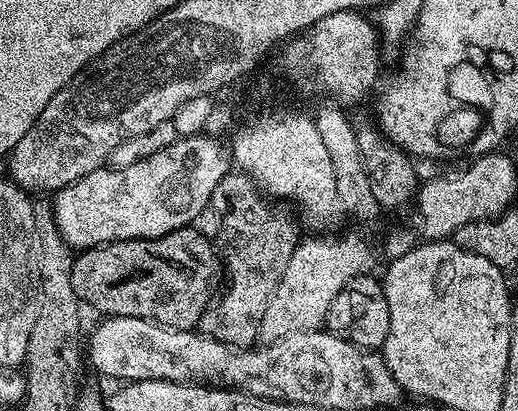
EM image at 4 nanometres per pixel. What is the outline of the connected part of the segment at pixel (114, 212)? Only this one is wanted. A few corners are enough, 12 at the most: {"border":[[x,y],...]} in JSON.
{"border":[[209,134],[52,197],[73,250],[193,219],[231,165]]}

